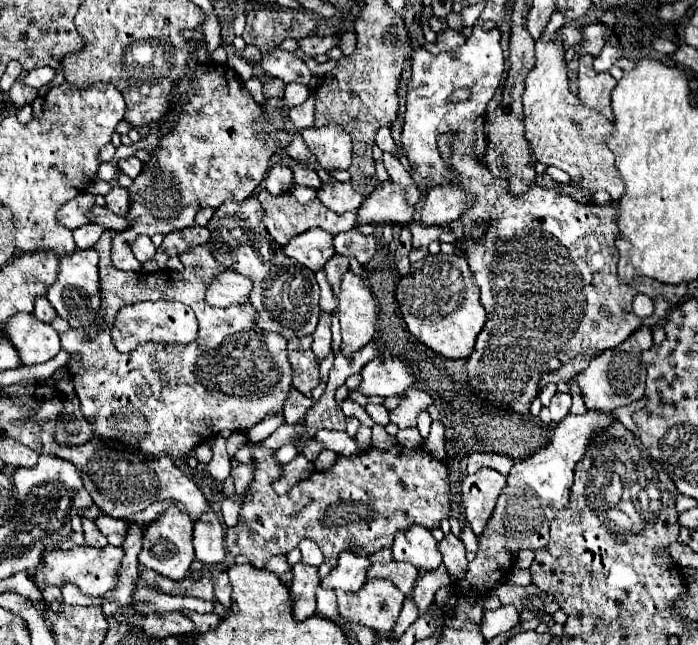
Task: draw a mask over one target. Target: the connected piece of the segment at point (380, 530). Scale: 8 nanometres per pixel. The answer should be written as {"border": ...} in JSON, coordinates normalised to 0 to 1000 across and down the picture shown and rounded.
{"border":[[[375,685],[358,688],[361,710],[355,719],[364,722],[364,744],[347,769],[344,803],[335,819],[324,822],[324,850],[332,862],[352,862],[364,881],[378,881],[381,871],[395,859],[413,859],[436,834],[450,837],[473,878],[484,874],[484,856],[493,850],[507,850],[521,859],[539,859],[544,850],[559,850],[564,828],[602,812],[613,822],[630,819],[630,806],[645,797],[642,775],[642,722],[613,704],[607,695],[579,695],[573,688],[559,698],[530,695],[513,707],[484,707],[479,722],[461,732],[444,735],[438,744],[421,750],[407,769],[398,769],[390,757],[390,747],[404,738],[404,719],[395,713],[395,701],[381,695]]]}

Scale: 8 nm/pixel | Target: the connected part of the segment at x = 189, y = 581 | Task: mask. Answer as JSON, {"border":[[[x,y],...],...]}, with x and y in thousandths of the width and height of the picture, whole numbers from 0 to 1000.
{"border":[[[284,868],[275,871],[269,893],[264,893],[264,899],[241,899],[235,893],[223,893],[223,887],[218,884],[203,884],[206,887],[206,899],[223,899],[223,905],[229,905],[229,912],[235,912],[238,921],[252,921],[252,924],[278,924],[278,927],[289,927],[289,930],[307,930],[309,918],[307,918],[307,905],[304,905],[304,887],[307,884],[327,884],[327,874],[287,874]]]}

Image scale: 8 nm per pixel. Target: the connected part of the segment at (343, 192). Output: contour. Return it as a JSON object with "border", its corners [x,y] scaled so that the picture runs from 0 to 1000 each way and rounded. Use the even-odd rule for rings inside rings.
{"border":[[[481,282],[481,285],[464,285],[464,291],[456,298],[456,307],[464,319],[470,319],[481,332],[493,332],[499,326],[513,326],[521,313],[521,301],[510,298],[501,282]]]}

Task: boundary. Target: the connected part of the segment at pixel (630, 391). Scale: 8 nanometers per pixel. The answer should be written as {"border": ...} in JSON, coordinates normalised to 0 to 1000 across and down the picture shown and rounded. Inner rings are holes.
{"border":[[[917,509],[908,515],[894,533],[865,543],[857,549],[845,567],[828,583],[828,598],[837,611],[837,626],[842,636],[865,636],[880,639],[888,629],[905,626],[923,614],[923,589],[926,589],[926,571],[920,564],[920,543],[934,536],[934,518],[928,509]]]}

